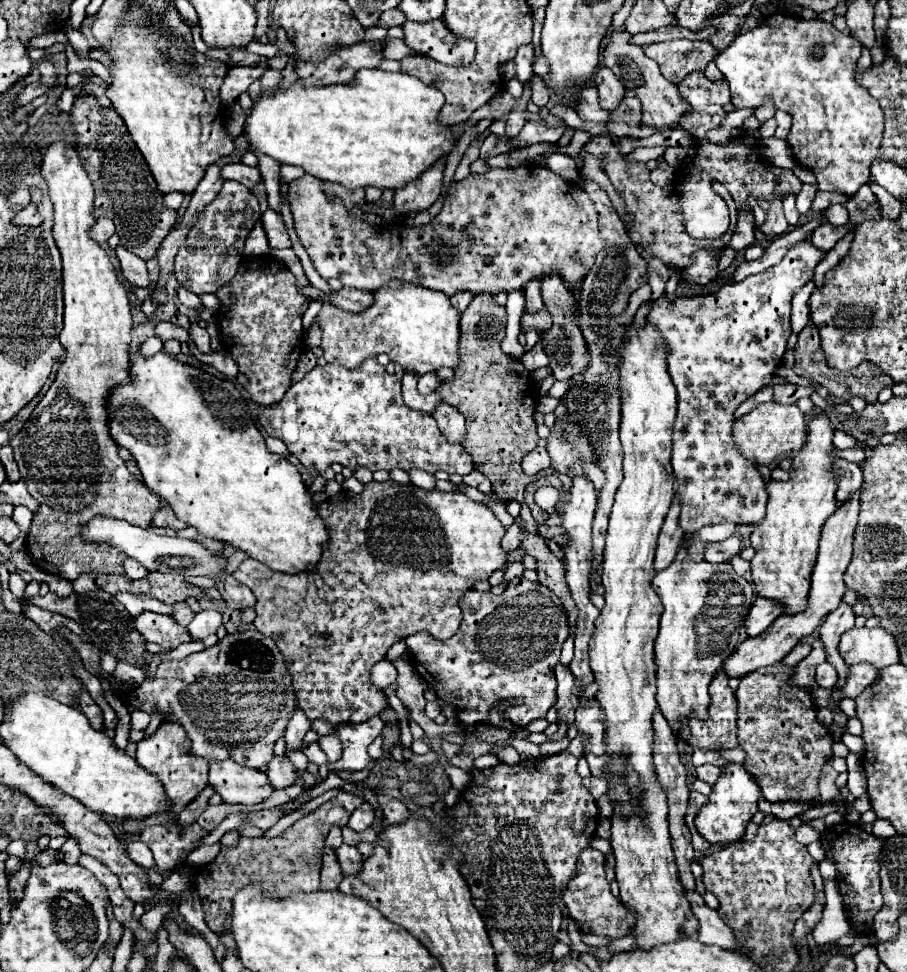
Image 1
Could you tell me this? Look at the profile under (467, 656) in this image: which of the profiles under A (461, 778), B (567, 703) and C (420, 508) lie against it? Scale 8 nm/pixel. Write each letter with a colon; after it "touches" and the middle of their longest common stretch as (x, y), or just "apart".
A: apart
B: touches (556, 683)
C: touches (457, 628)

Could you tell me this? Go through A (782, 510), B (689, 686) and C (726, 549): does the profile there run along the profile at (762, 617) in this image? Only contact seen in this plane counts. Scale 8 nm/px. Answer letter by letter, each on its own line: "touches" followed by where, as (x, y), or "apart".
A: touches (774, 600)
B: touches (748, 610)
C: apart

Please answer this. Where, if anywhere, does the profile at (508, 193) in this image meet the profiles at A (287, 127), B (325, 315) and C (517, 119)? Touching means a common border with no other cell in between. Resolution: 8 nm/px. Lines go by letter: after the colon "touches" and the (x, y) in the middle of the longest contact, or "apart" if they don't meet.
A: touches (313, 176)
B: touches (413, 283)
C: apart

